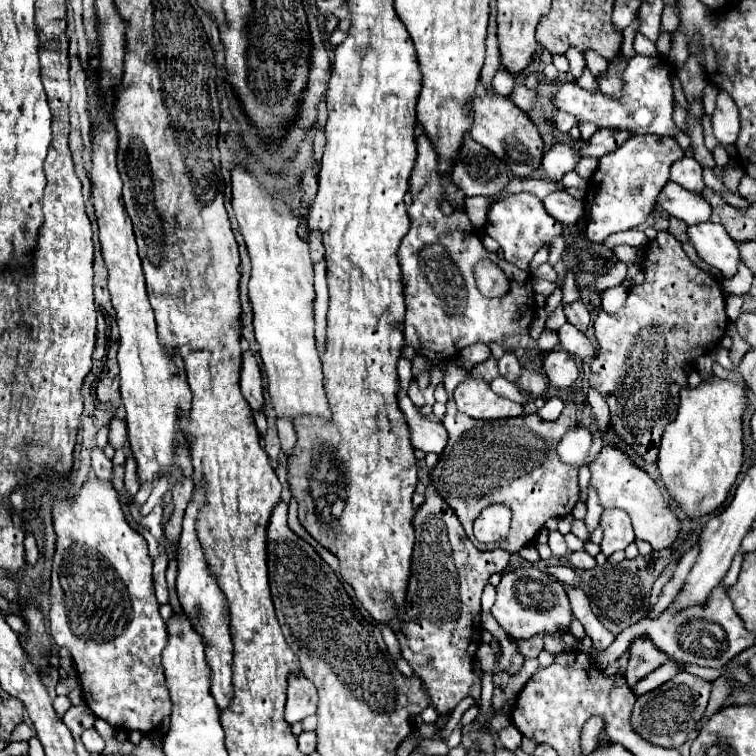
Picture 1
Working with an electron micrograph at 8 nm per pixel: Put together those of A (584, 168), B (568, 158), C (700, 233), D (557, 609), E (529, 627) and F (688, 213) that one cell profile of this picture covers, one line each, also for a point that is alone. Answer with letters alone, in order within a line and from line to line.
A
B
C
D E
F

